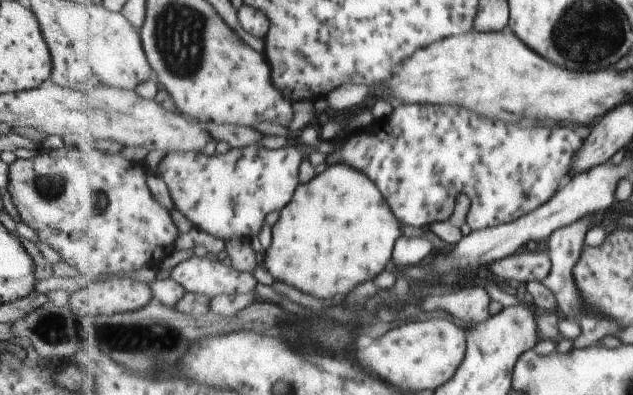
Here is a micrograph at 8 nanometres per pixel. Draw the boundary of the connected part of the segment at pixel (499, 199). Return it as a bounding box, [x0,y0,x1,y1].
[328,104,584,230]

